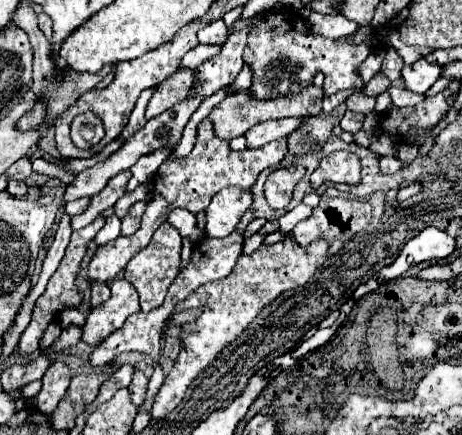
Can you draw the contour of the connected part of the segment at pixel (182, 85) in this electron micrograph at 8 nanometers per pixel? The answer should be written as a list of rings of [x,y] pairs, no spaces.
[[[180,68],[176,74],[168,76],[164,82],[160,82],[148,102],[146,108],[146,120],[156,118],[158,114],[170,110],[176,102],[188,100],[192,96],[192,90],[196,88],[196,72],[192,68]]]

